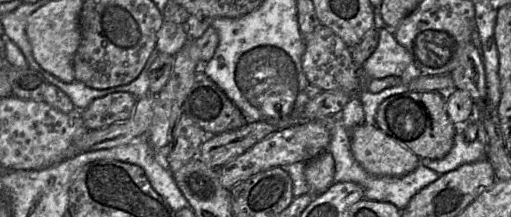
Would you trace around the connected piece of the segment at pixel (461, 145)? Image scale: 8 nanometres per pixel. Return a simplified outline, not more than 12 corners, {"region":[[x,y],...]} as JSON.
{"region":[[456,126],[453,147],[420,164],[439,175],[487,158],[487,146],[467,142]]}

